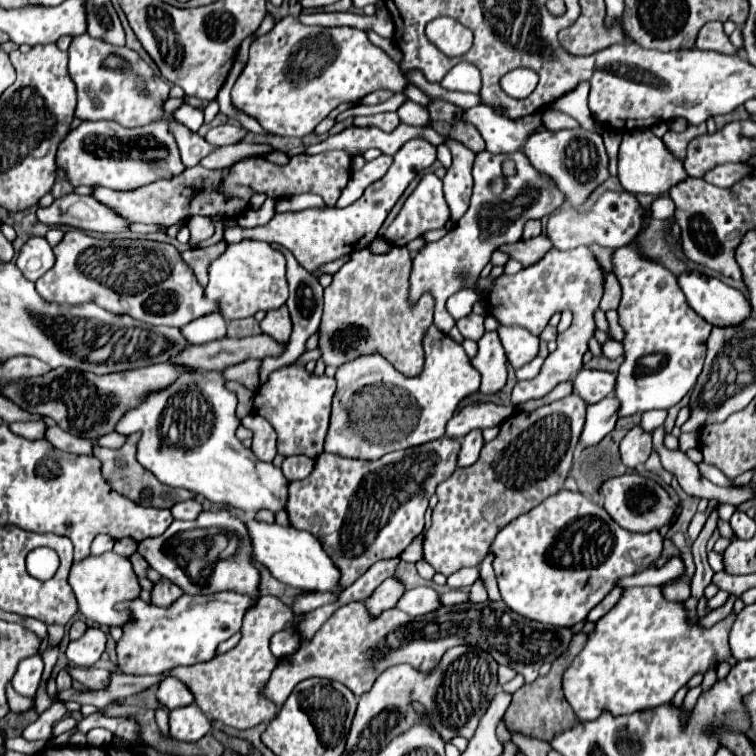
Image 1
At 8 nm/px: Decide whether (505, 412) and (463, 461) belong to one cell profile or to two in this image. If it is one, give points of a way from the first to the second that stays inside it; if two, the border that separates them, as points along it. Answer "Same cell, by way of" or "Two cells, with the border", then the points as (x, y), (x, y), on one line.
Two cells, with the border (461, 440), (470, 431), (479, 429), (483, 430)

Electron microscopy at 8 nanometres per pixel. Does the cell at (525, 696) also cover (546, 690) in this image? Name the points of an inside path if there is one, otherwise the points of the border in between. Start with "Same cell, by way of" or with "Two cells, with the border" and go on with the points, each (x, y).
Same cell, by way of (535, 692)

